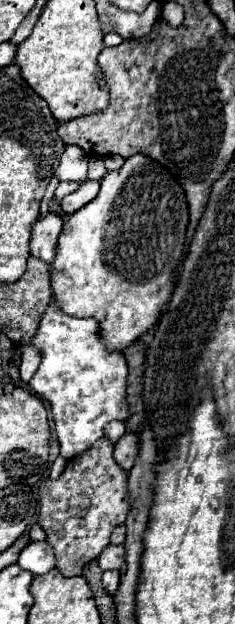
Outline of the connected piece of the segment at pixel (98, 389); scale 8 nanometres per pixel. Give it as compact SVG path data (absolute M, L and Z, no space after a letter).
M51 302L41 316L33 340L17 344L17 350L35 346L41 350L41 366L31 378L31 390L51 404L55 432L61 444L61 456L71 460L103 437L103 426L111 420L129 416L125 402L127 362L121 352L105 352L93 318L65 316Z

